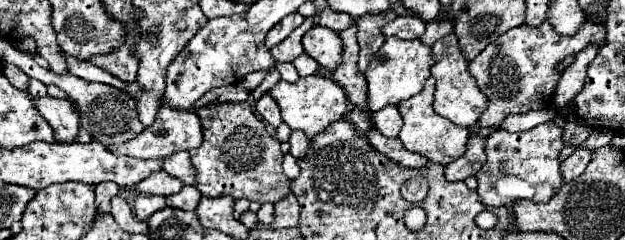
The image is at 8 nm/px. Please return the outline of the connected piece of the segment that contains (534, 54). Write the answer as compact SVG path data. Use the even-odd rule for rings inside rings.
M549 22L541 26L519 26L501 34L495 42L491 42L471 64L469 74L475 76L479 90L489 98L489 108L481 114L479 126L495 128L499 126L509 114L525 114L529 110L543 110L549 108L559 72L557 64L569 56L583 50L587 44L603 44L605 28L593 22L585 22L575 36L559 36Z

